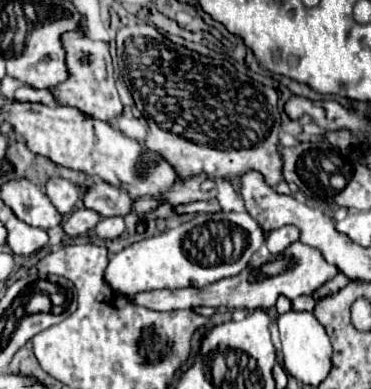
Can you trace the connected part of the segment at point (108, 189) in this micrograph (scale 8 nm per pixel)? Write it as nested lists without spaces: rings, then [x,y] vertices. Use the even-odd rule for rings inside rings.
[[[95,179],[83,195],[85,209],[97,211],[101,217],[125,217],[133,211],[133,201],[135,199],[129,197],[129,193],[109,185],[103,179]]]

